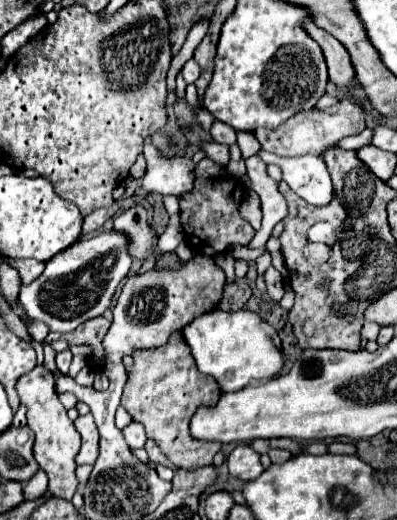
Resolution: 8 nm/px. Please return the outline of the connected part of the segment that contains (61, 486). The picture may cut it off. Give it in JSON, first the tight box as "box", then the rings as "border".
{"box":[16,368,80,500],"border":[[[44,368],[44,372],[32,370],[26,376],[18,378],[16,392],[20,396],[20,404],[24,404],[28,408],[28,412],[26,412],[28,426],[36,434],[34,458],[36,458],[38,466],[48,474],[48,490],[52,492],[52,496],[60,496],[60,498],[70,500],[76,492],[76,486],[78,486],[78,480],[74,476],[74,468],[76,468],[74,456],[78,454],[78,448],[80,448],[80,436],[74,428],[72,420],[68,418],[66,408],[58,402],[54,376],[46,368]]]}

